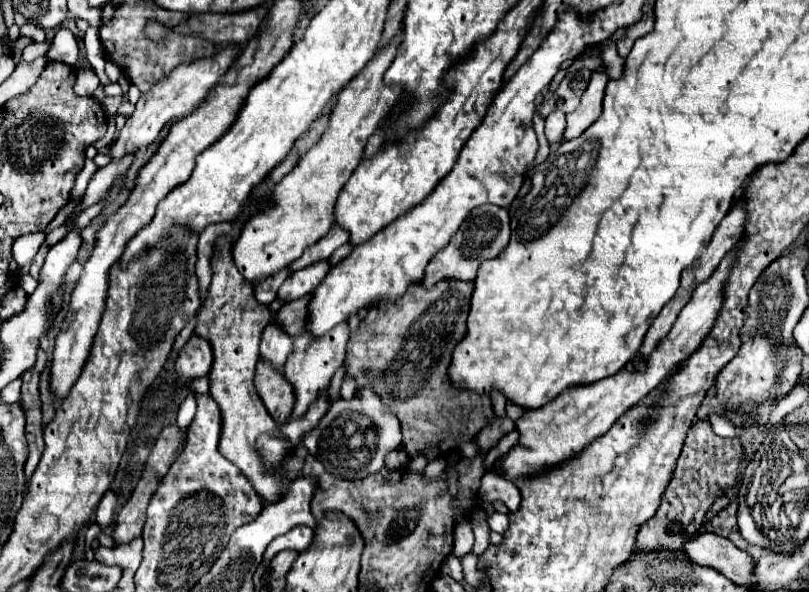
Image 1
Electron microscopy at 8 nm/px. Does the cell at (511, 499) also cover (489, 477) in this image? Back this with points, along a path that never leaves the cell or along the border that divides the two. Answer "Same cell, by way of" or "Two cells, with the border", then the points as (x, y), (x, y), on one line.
Same cell, by way of (513, 496)

